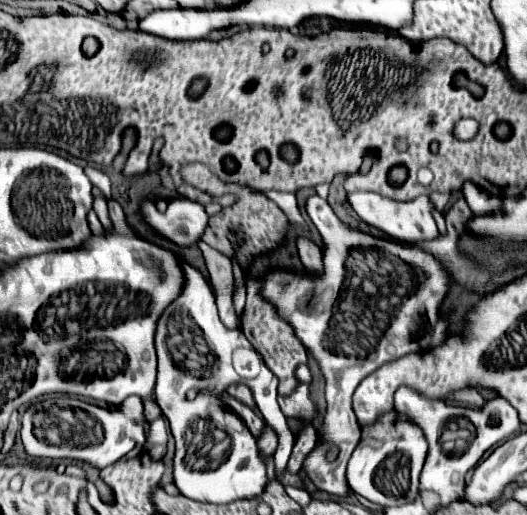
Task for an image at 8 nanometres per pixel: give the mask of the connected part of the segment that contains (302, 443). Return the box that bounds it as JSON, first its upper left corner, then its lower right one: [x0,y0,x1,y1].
[288,425,316,473]

